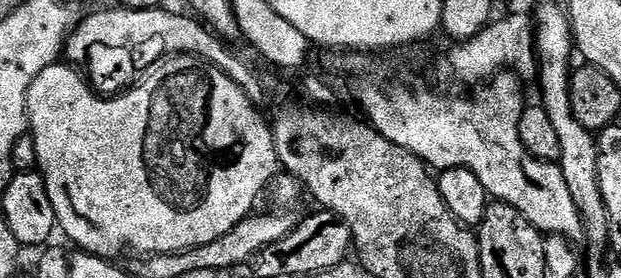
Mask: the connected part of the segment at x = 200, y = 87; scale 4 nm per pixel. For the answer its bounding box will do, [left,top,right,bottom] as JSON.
[26,56,280,259]

